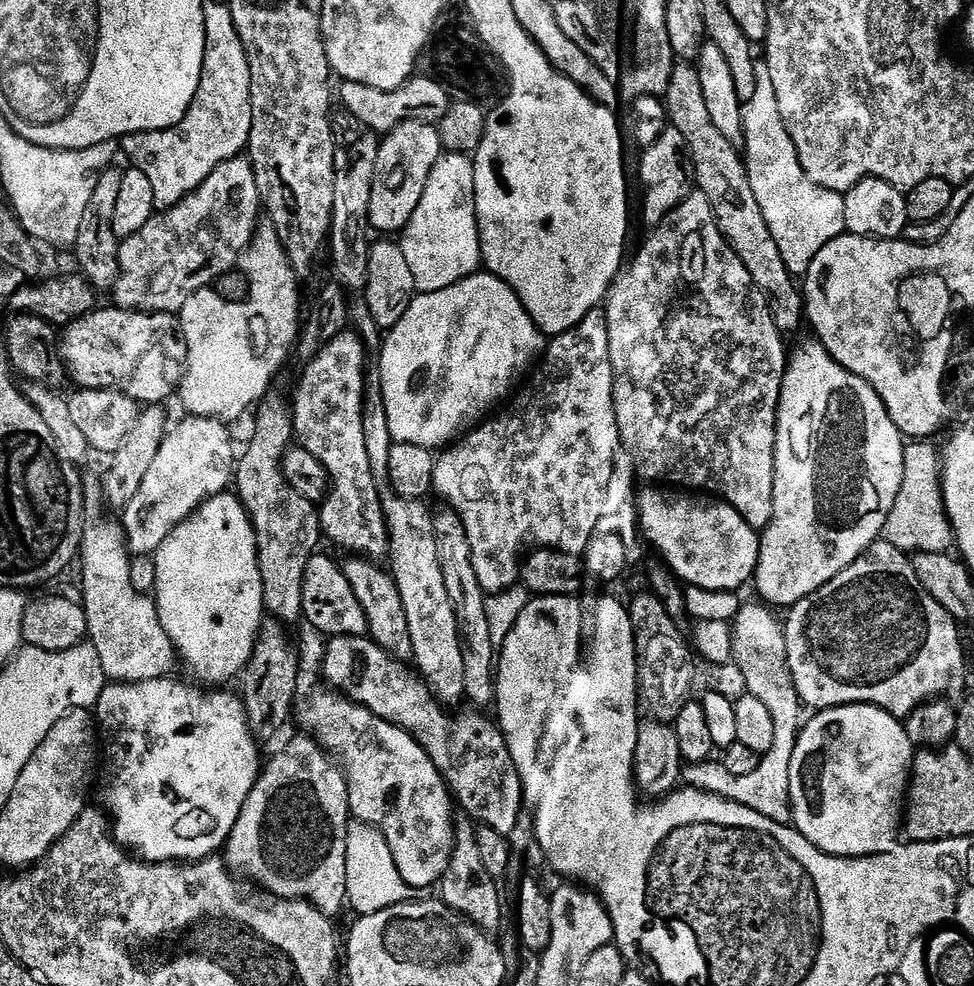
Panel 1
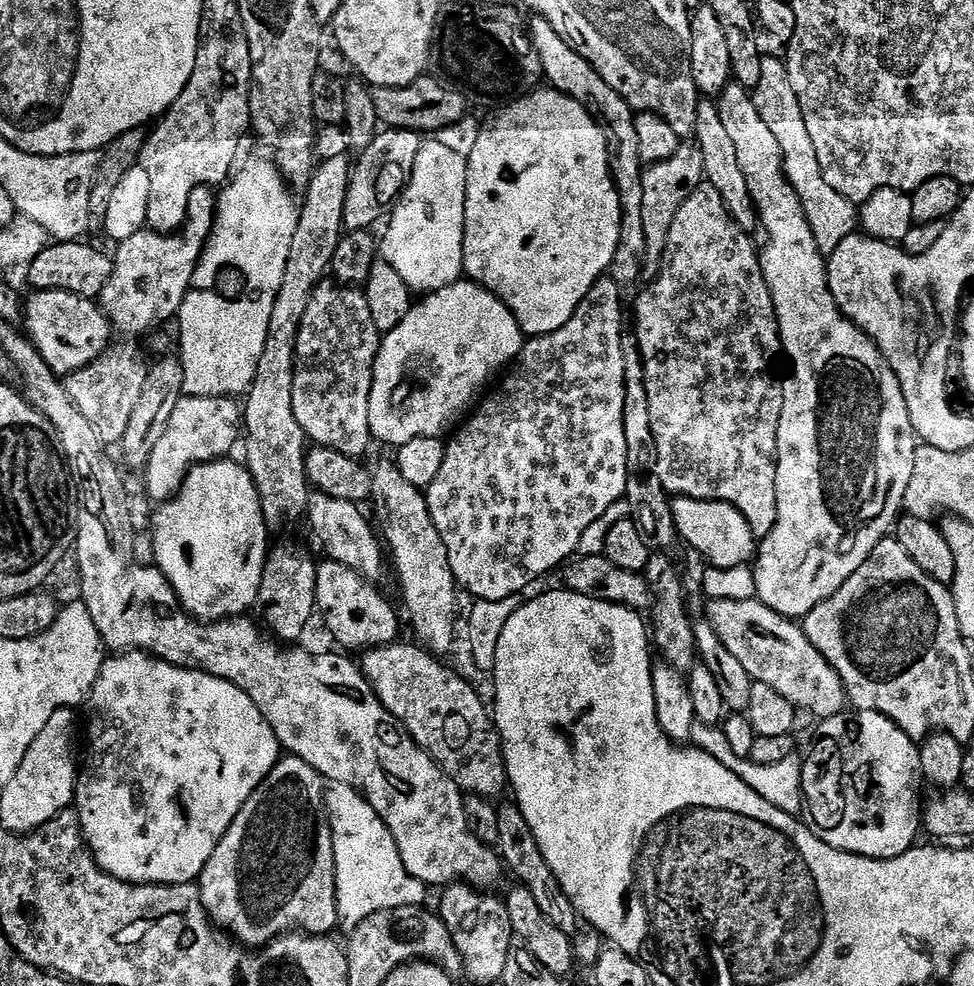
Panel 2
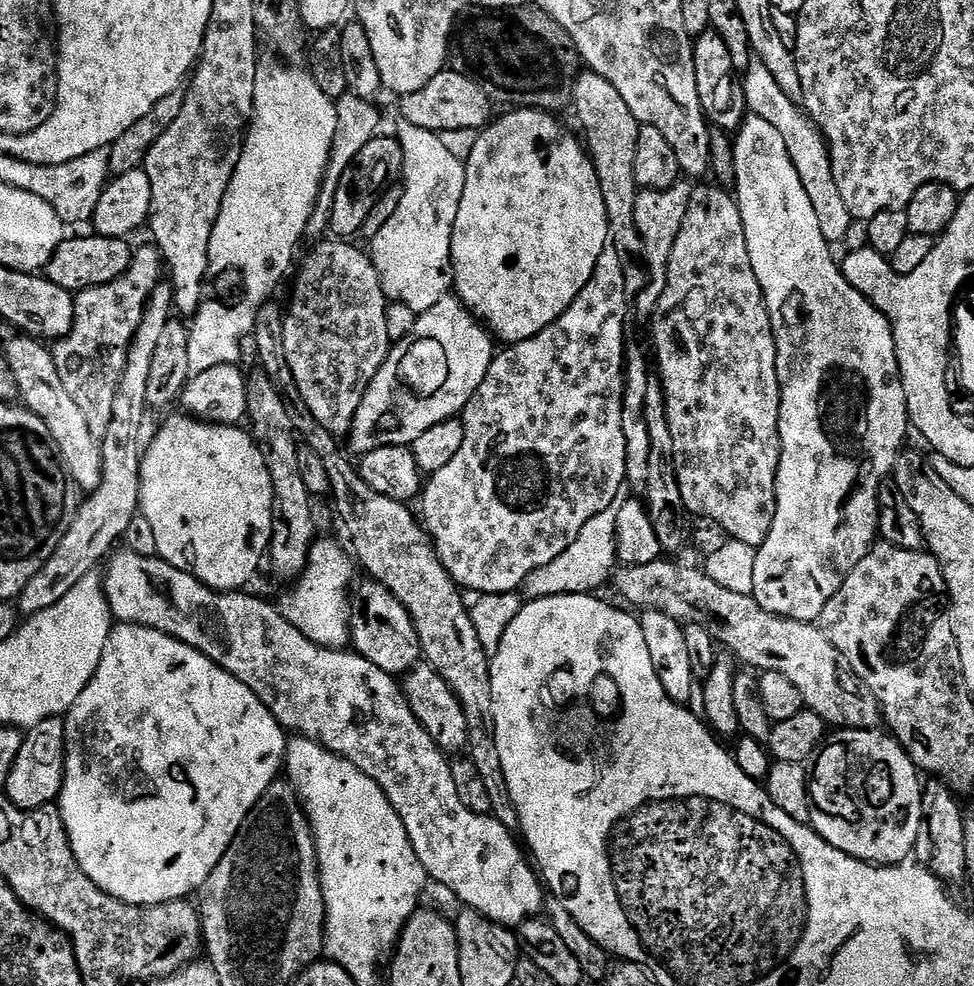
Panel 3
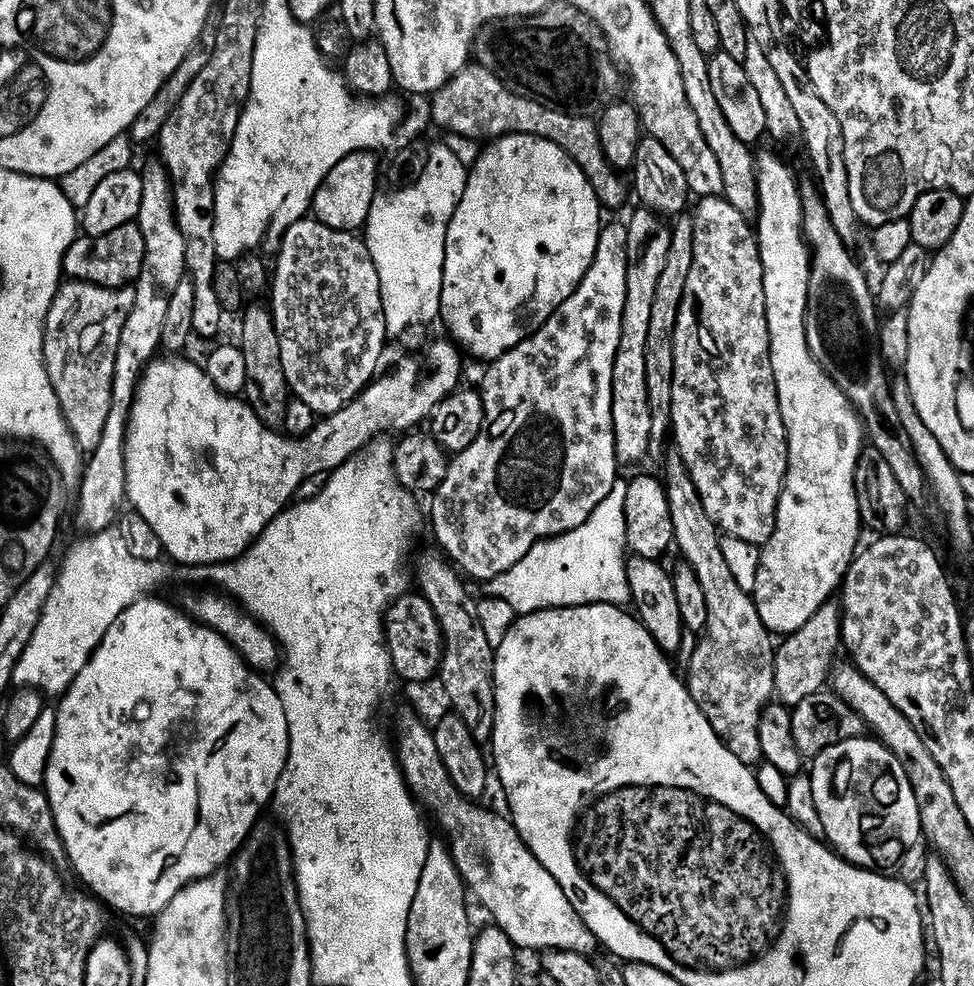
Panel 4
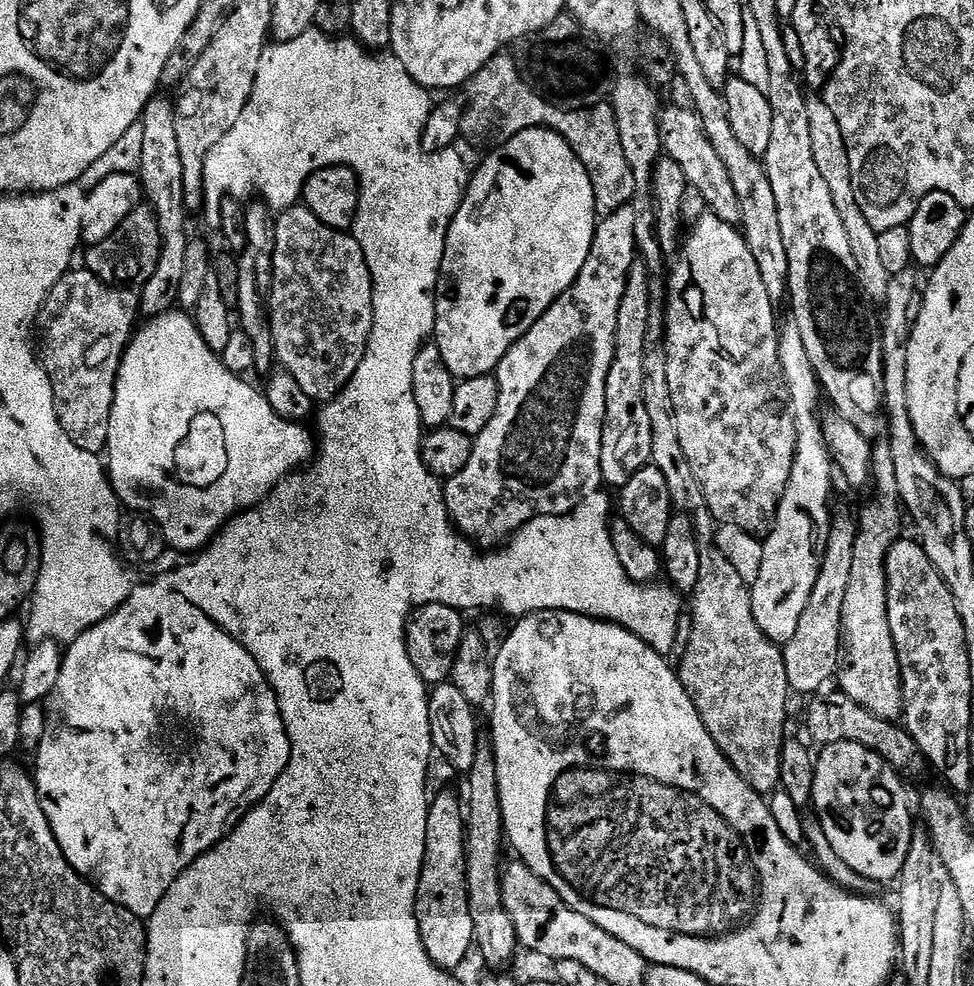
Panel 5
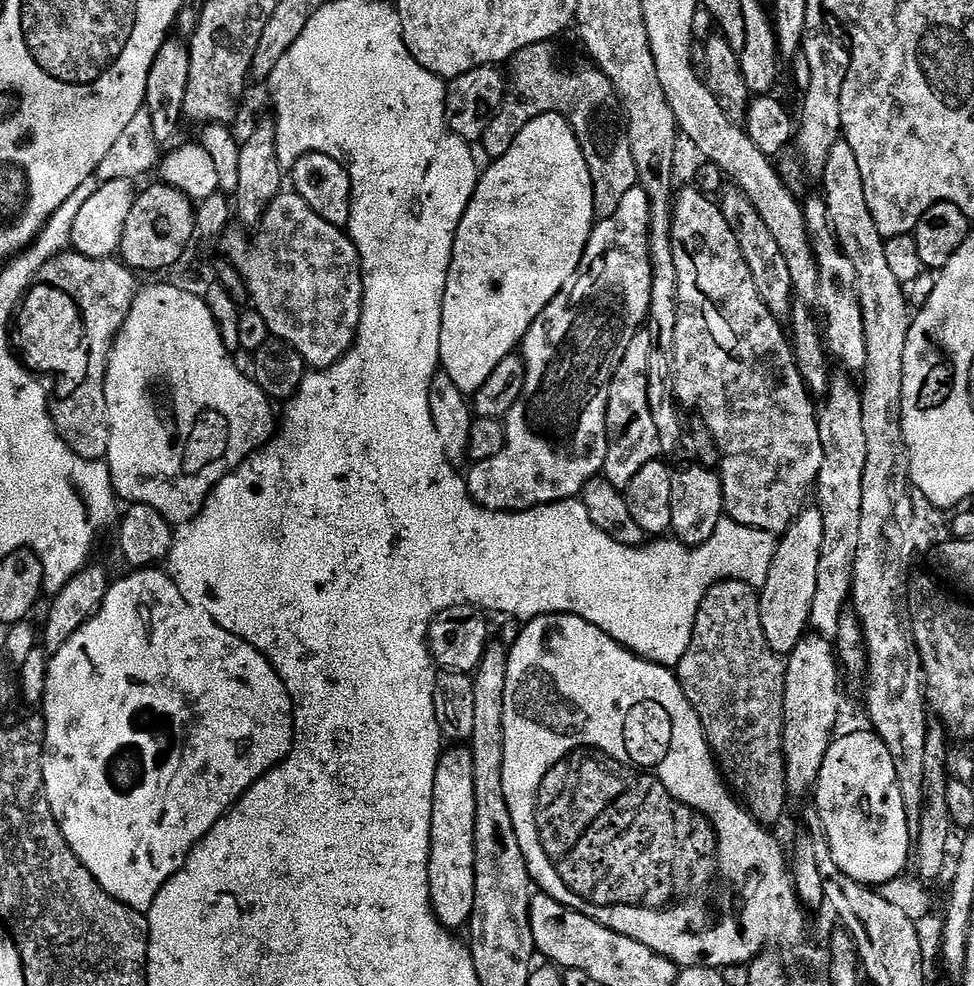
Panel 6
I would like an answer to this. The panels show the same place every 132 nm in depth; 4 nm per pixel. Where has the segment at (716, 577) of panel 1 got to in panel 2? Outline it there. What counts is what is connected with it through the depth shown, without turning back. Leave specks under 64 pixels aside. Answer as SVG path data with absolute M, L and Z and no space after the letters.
M677 496L671 501L673 522L679 539L688 543L700 556L708 559L713 568L745 566L758 551L758 538L750 530L746 518L734 506L717 500L695 500L689 496Z

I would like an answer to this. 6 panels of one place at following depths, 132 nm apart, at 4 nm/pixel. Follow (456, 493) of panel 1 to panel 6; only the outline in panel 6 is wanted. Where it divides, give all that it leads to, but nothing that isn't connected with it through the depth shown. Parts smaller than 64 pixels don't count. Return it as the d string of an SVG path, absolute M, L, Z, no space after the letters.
M637 186L622 198L610 218L593 227L580 271L564 291L558 293L538 314L524 335L522 359L526 382L518 402L508 411L504 425L504 445L494 458L477 460L466 472L468 493L473 500L491 512L525 512L542 504L571 500L583 493L590 482L604 471L608 453L606 410L610 382L626 346L634 342L637 332L645 327L652 297L652 261L648 254L648 196Z

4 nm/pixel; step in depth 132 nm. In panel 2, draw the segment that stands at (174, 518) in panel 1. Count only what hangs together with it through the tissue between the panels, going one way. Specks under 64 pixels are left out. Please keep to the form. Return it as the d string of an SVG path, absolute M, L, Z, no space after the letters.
M181 396L170 422L166 422L154 454L150 454L143 469L144 488L155 502L172 499L179 483L196 464L209 464L229 455L232 447L237 447L242 432L242 408L230 396Z

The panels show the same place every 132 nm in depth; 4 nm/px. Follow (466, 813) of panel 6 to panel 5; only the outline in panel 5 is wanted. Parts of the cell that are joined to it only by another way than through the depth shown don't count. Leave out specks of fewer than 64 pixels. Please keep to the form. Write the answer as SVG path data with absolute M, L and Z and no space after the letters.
M440 792L431 797L428 806L428 817L426 818L426 854L424 855L424 865L422 874L418 882L418 894L416 895L416 917L418 918L418 930L424 943L424 949L428 952L428 957L435 962L438 967L445 970L456 970L456 967L468 956L468 951L473 951L476 935L474 934L474 918L470 918L470 902L468 901L468 846L466 843L466 808L452 792Z

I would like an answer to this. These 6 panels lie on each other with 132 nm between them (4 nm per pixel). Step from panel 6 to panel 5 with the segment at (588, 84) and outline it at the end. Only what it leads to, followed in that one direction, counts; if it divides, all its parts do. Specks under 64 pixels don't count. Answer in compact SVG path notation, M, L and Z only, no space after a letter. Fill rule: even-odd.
M508 54L495 56L486 67L478 70L478 74L468 81L466 91L468 104L463 105L460 130L466 142L481 150L491 150L510 142L510 138L523 128L552 128L566 138L582 166L586 166L586 174L590 174L590 182L594 186L597 217L614 214L635 197L634 174L630 170L630 162L626 162L626 154L622 154L622 138L618 138L618 122L611 103L583 110L565 110L554 107L539 94L524 96L530 92L529 85L522 82L520 68ZM520 96L524 97L520 100Z

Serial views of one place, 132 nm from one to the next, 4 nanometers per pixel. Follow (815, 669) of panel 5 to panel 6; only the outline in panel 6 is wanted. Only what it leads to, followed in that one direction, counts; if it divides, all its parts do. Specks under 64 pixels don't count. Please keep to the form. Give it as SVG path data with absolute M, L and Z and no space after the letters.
M833 375L829 379L828 397L818 412L822 470L816 479L814 504L822 514L822 554L818 558L818 586L814 586L810 628L821 638L834 638L838 634L840 618L852 591L852 567L858 554L858 529L862 526L862 470L866 470L862 398L857 381L855 384L851 375L840 375L844 376Z

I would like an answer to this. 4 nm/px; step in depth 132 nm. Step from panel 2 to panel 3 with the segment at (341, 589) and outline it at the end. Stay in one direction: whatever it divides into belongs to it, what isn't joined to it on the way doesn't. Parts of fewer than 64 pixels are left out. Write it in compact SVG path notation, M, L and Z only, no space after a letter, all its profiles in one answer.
M375 582L367 583L360 589L357 587L350 600L351 647L362 658L374 662L378 670L389 672L397 678L403 677L422 660L418 630L414 630L414 622L406 606L402 606L402 602L398 602L398 598L394 598L386 586Z

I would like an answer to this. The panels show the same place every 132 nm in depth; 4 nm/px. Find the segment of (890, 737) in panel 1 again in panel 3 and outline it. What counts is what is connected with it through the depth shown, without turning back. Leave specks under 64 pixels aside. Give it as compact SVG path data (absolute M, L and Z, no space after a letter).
M844 728L832 733L810 768L810 827L827 844L865 864L905 863L913 855L924 809L916 765L900 741L883 731Z

